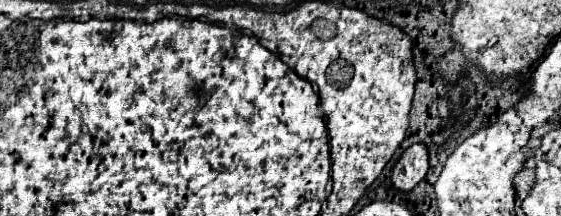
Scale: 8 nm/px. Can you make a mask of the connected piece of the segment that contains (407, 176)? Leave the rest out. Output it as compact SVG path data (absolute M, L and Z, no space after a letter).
M422 143L412 145L392 169L392 187L408 193L412 191L428 171L428 151Z

